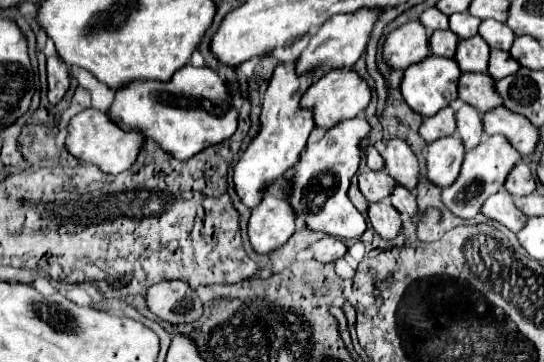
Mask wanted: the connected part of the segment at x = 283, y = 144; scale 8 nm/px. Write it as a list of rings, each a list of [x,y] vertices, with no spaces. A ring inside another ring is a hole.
[[[284,61],[274,67],[272,79],[268,81],[268,89],[264,93],[262,113],[260,113],[262,129],[234,167],[236,193],[240,195],[242,203],[248,205],[250,209],[260,203],[262,187],[282,177],[286,169],[290,169],[298,161],[302,149],[306,147],[308,135],[314,129],[314,125],[312,125],[312,113],[304,113],[304,109],[300,109],[300,97],[302,93],[306,93],[308,85],[312,85],[316,77],[318,73],[304,73],[304,77],[296,77],[296,61]]]

